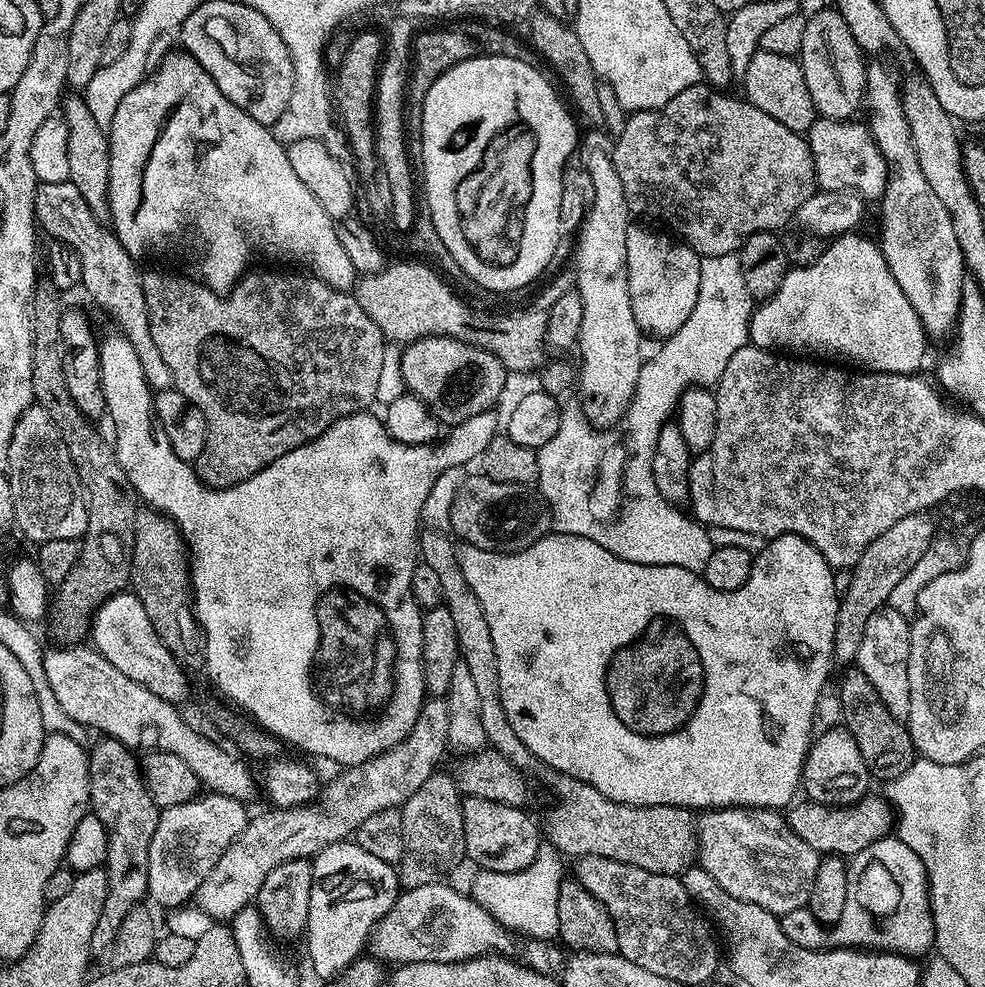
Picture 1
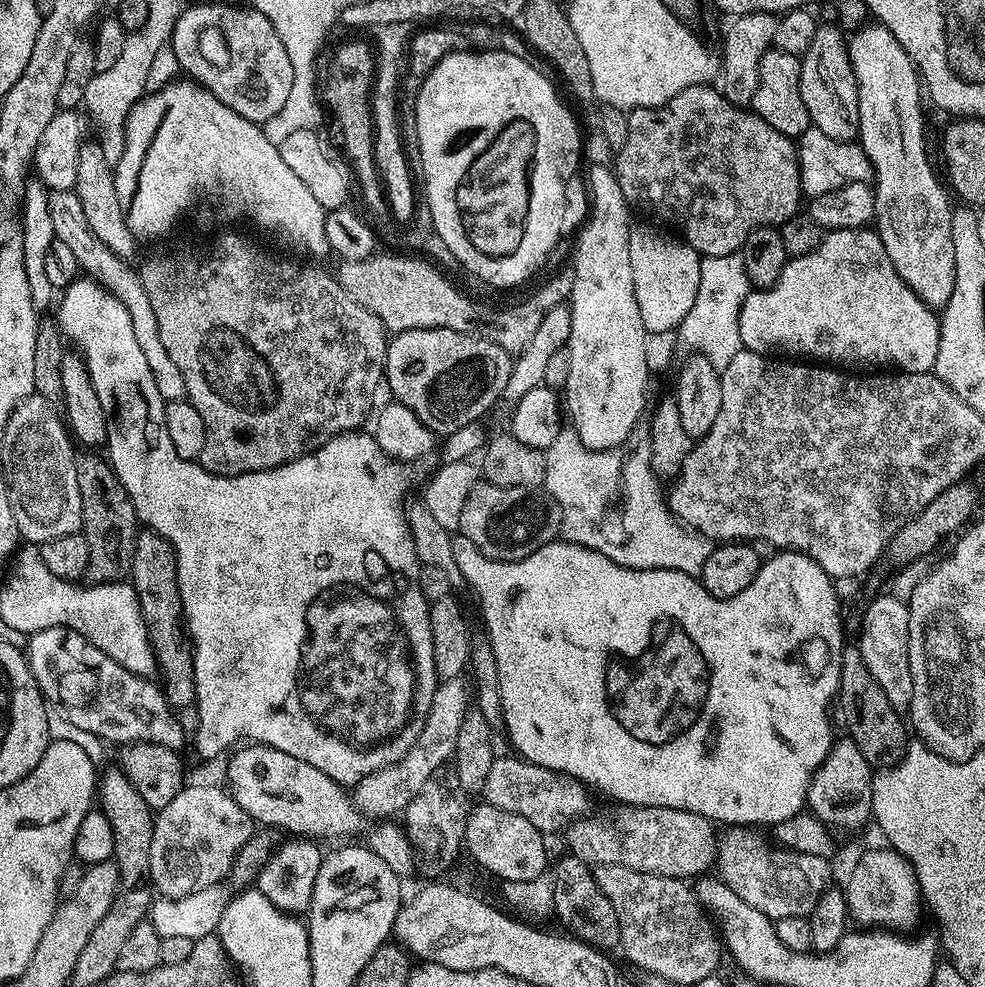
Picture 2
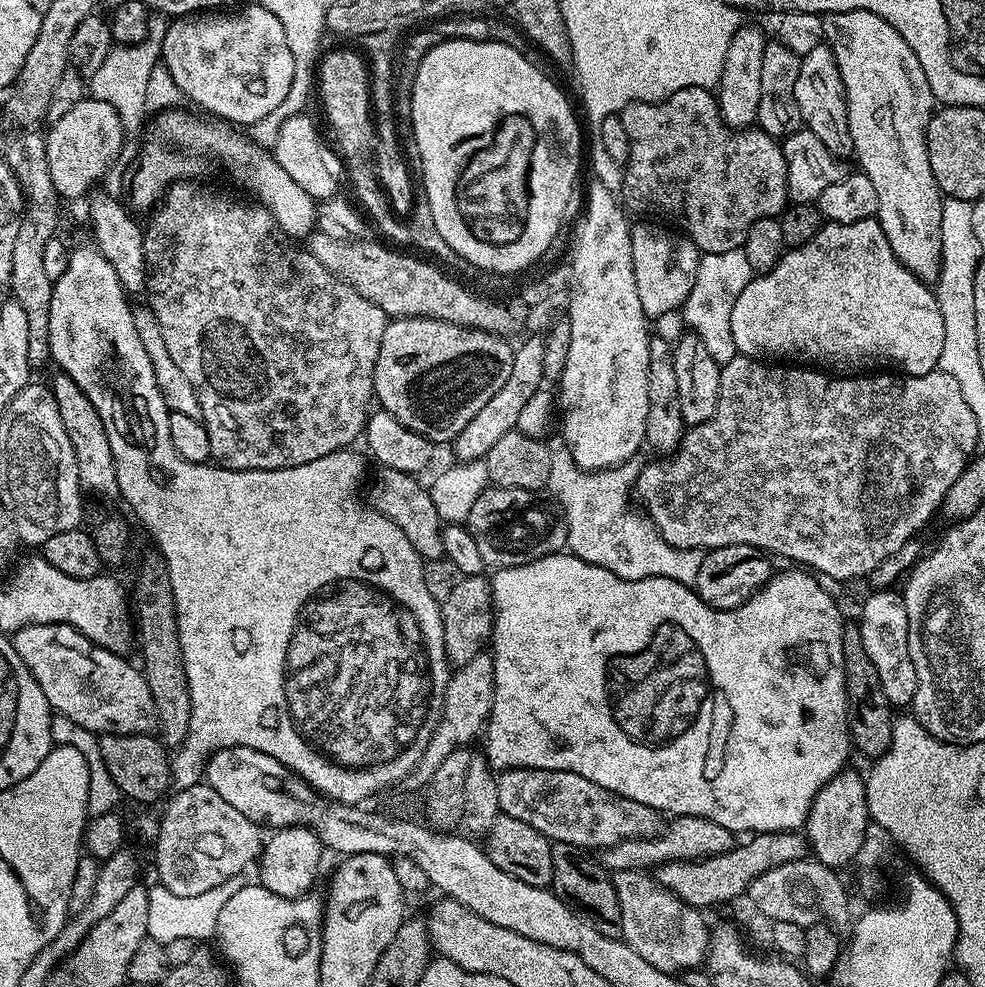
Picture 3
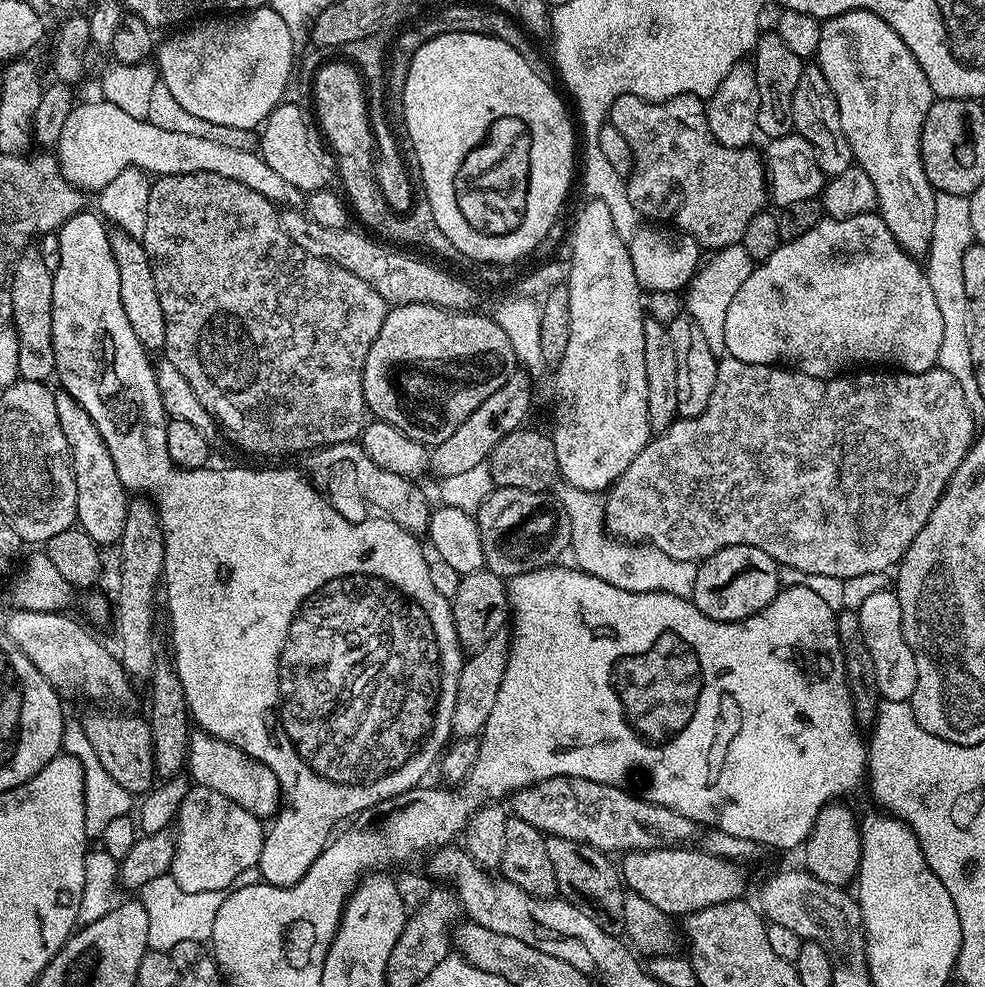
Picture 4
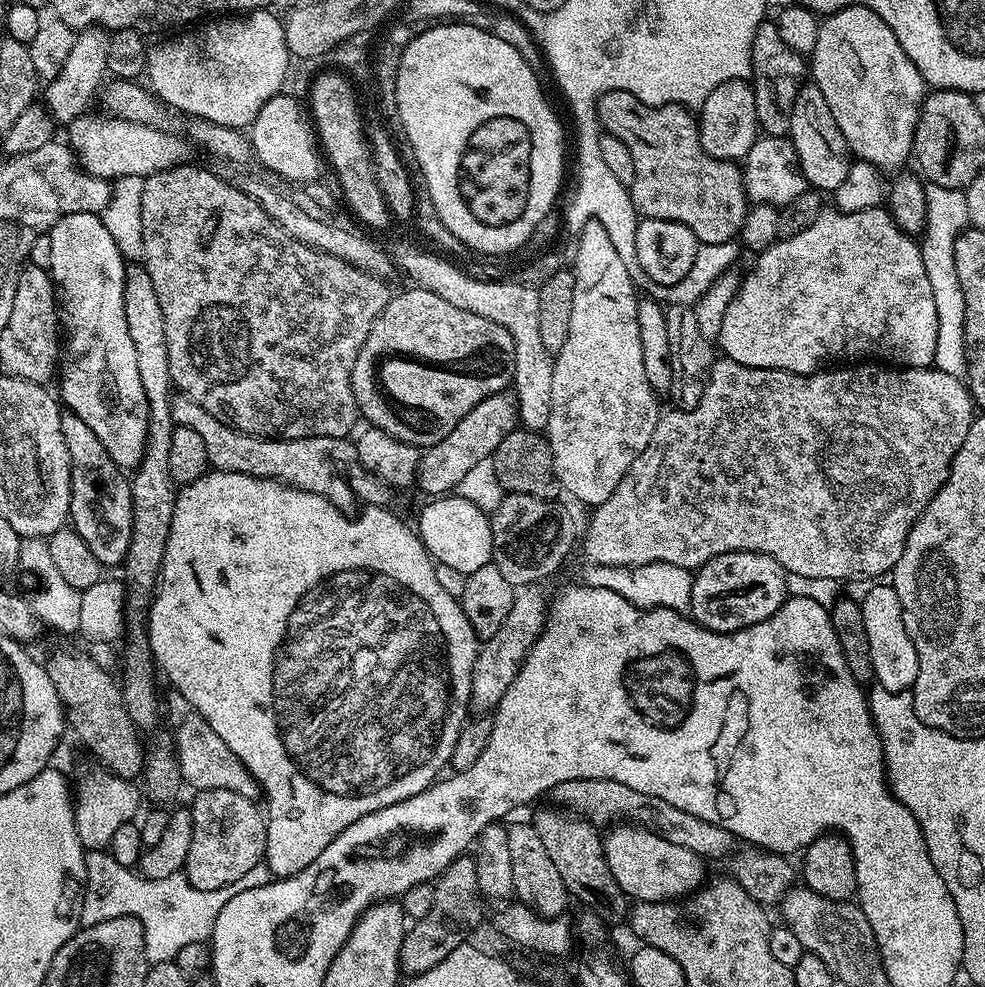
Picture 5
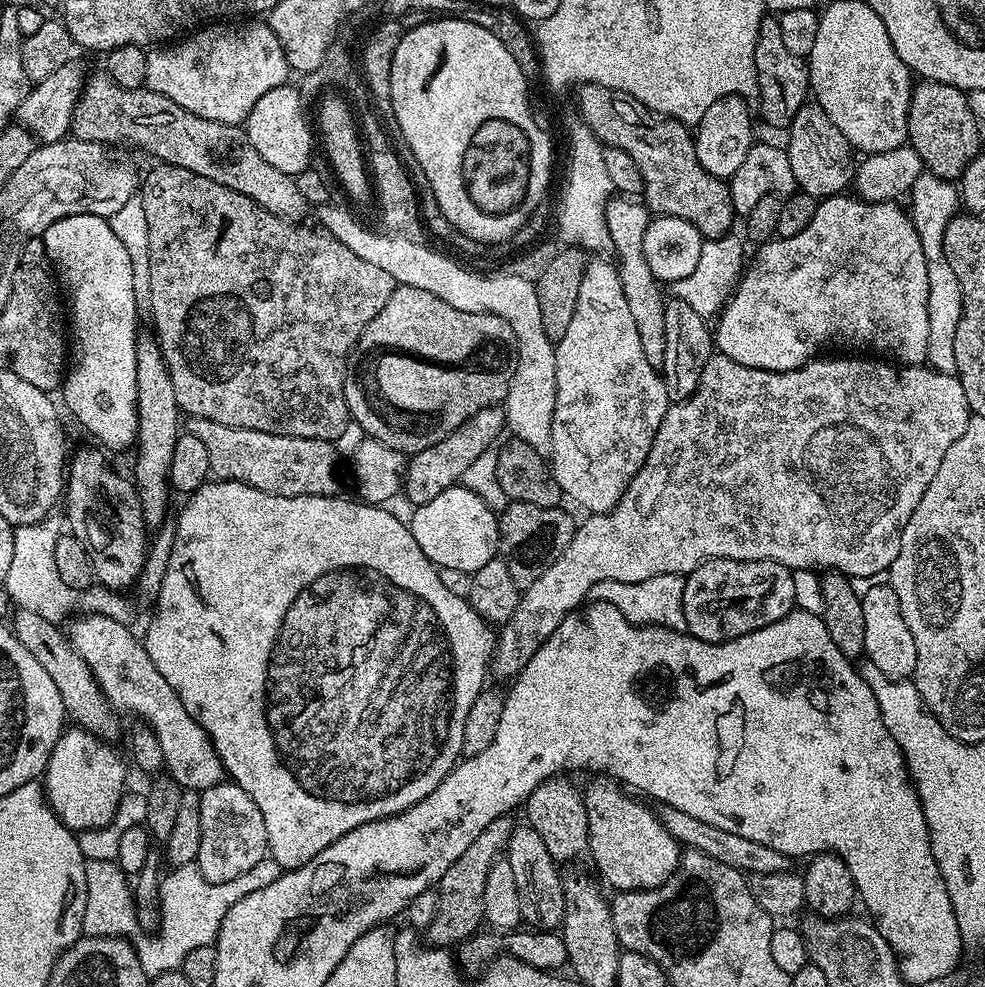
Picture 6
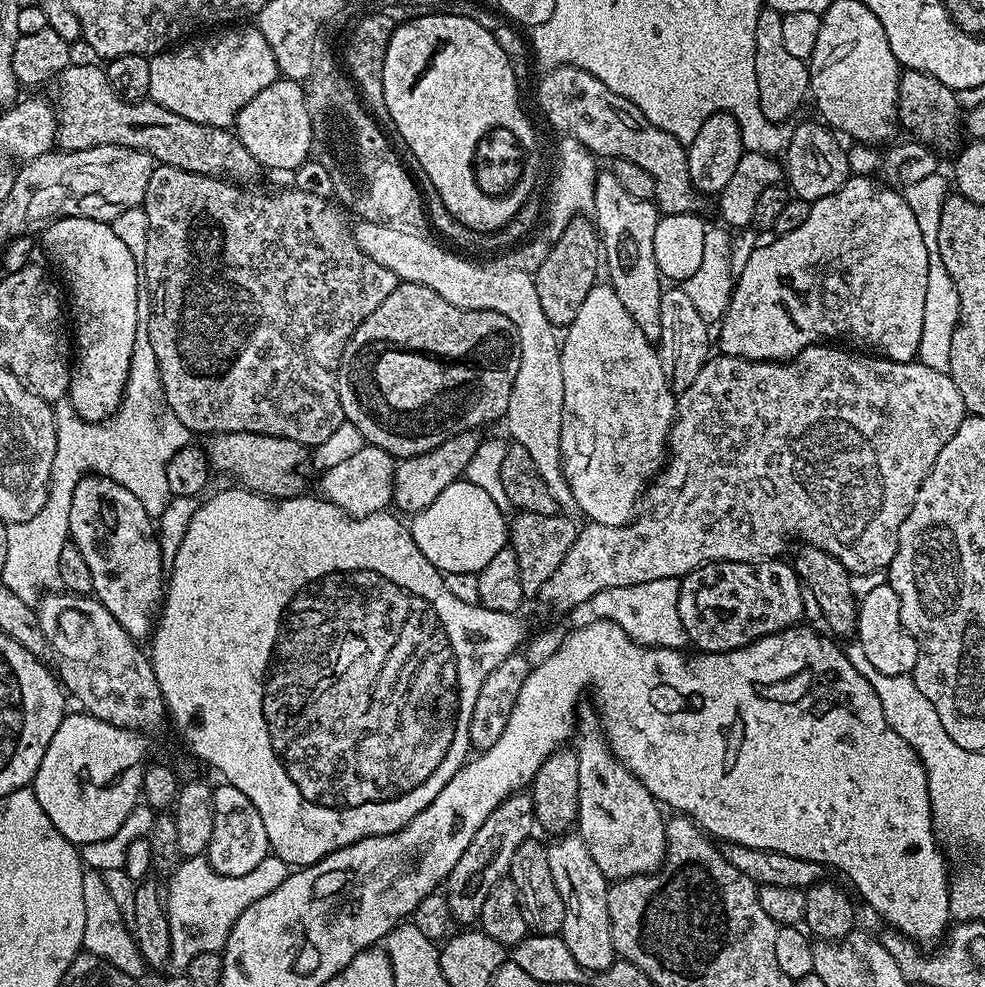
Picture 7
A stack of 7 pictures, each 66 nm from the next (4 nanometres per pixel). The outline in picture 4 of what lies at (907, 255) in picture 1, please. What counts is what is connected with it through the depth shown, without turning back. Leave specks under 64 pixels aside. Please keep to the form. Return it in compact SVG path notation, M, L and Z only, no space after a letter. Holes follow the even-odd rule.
M847 12L823 21L820 25L822 38L818 38L818 50L814 60L826 74L826 82L830 82L830 90L838 102L840 129L850 142L852 159L855 167L866 170L870 182L874 182L874 190L878 190L876 207L878 214L890 226L890 234L910 255L923 257L930 246L930 238L934 234L934 206L937 191L930 178L926 178L926 170L922 166L920 139L922 126L928 117L928 111L934 99L932 87L914 54L878 18L873 12Z

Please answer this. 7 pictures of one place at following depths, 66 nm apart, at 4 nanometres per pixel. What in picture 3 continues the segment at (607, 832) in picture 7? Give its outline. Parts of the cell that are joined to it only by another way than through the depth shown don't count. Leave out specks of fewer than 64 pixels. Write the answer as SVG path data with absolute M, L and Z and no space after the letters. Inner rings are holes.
M799 831L757 832L749 840L752 840L749 844L737 843L735 848L731 848L721 856L711 856L705 860L675 860L669 864L661 864L655 869L654 879L666 890L673 892L682 902L696 909L708 910L715 904L724 904L727 900L734 899L735 896L743 897L752 884L752 880L764 874L766 870L772 870L774 866L782 866L786 862L803 860L810 852L807 839Z

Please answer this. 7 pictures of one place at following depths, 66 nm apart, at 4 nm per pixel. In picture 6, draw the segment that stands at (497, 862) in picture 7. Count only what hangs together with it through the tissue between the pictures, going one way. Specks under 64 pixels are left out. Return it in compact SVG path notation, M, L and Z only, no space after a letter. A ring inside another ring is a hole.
M508 816L490 822L490 826L464 851L462 858L442 874L438 885L438 914L426 929L427 943L432 946L451 949L481 931L485 923L482 893L486 891L486 874L490 874L492 861L505 851L508 838L512 834L513 821ZM481 924L481 925L480 925Z

